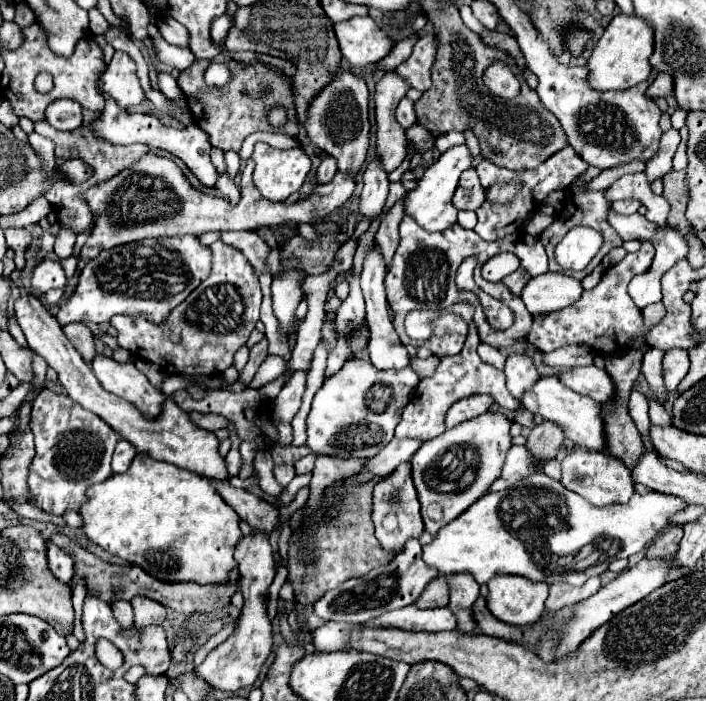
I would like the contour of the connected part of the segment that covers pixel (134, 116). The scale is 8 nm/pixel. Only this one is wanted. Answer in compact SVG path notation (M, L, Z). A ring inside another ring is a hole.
M99 89L99 93L105 97L105 107L101 111L101 115L89 123L89 131L99 137L105 139L113 145L129 145L129 143L143 143L155 149L163 149L169 151L171 155L177 155L195 175L197 179L207 185L213 187L217 181L217 171L209 159L209 151L211 151L211 143L207 141L207 133L203 133L203 129L199 129L197 125L189 125L185 129L175 129L175 127L165 127L155 115L143 115L143 113L129 113L127 109L119 107L117 101L113 101L103 89Z

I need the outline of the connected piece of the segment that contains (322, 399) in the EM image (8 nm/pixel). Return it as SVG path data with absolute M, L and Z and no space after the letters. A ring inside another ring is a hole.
M349 359L341 371L323 381L313 397L307 415L307 447L315 455L341 459L375 457L393 439L399 413L411 401L417 383L419 377L411 367L403 371L379 371L367 359Z

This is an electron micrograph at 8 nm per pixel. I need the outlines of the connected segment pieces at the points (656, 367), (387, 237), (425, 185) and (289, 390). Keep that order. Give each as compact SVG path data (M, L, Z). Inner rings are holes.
M649 349L643 355L641 361L641 373L645 375L645 379L651 385L651 391L655 393L655 399L663 405L667 391L663 389L663 377L661 377L661 359L663 359L663 351L661 349Z
M397 201L391 211L387 213L387 217L381 221L379 231L375 233L375 245L377 251L383 255L385 267L389 267L393 253L399 247L399 223L403 219L403 201Z
M455 145L451 149L447 149L445 153L441 153L441 157L429 165L425 169L423 179L417 183L415 191L409 193L407 201L405 201L405 211L427 231L443 231L449 225L453 225L457 221L457 209L451 203L451 197L455 193L459 175L469 169L473 163L473 155L467 149L467 145Z
M297 369L285 381L281 393L277 395L277 399L273 401L273 407L271 407L271 419L275 423L291 423L293 421L295 413L301 407L307 375L309 375L309 369L303 369L303 371Z

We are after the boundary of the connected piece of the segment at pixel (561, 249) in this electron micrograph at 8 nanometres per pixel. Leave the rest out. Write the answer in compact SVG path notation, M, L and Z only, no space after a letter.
M573 227L555 248L555 259L563 269L583 271L601 249L603 235L591 227Z

